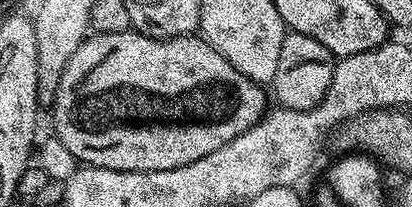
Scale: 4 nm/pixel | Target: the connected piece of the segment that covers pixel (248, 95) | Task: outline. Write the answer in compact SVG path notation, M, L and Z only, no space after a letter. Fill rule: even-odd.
M134 29L125 33L91 33L77 53L69 57L69 65L61 73L53 104L53 135L80 164L89 167L118 171L177 169L209 157L213 149L229 145L233 137L241 137L245 129L258 123L269 107L268 92L266 95L263 91L266 90L260 84L237 73L198 34L154 39Z

